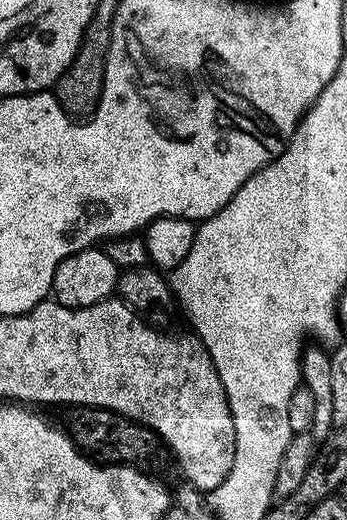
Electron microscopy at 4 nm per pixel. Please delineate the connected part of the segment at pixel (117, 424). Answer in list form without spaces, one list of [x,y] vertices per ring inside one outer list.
[[[74,407],[69,416],[67,431],[74,446],[86,456],[103,464],[131,464],[141,472],[158,474],[171,464],[171,453],[161,437],[145,424],[136,424],[106,408]]]

